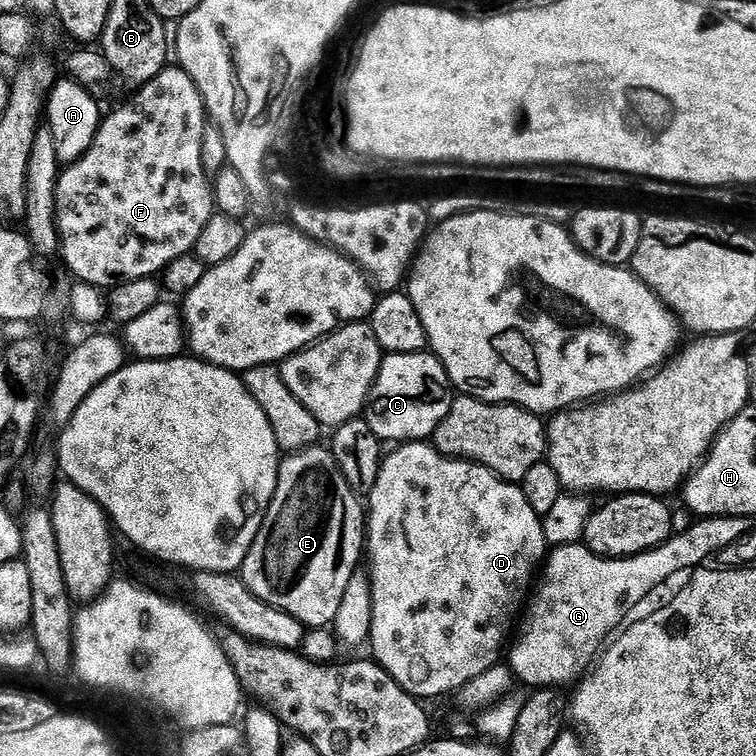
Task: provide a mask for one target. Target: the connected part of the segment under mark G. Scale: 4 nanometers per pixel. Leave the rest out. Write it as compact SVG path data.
M742 516L704 518L693 523L690 530L673 535L658 548L652 548L637 556L623 558L595 556L583 543L563 544L560 548L552 548L547 553L546 563L542 568L544 577L541 578L540 585L538 585L538 580L530 599L527 601L528 613L525 614L524 621L522 621L523 616L519 621L520 637L517 638L512 653L510 653L510 648L506 656L513 677L519 683L521 680L524 684L532 684L533 689L561 686L560 684L568 683L571 685L593 663L594 657L608 640L605 635L606 631L612 632L612 625L616 624L621 612L624 612L624 609L632 604L632 601L645 597L645 593L649 593L654 586L658 586L663 580L671 578L671 575L677 573L678 570L699 569L714 553L714 550L717 550L721 544L727 544L728 540L739 535L740 531L744 531L744 528L748 528L748 524L742 522Z

